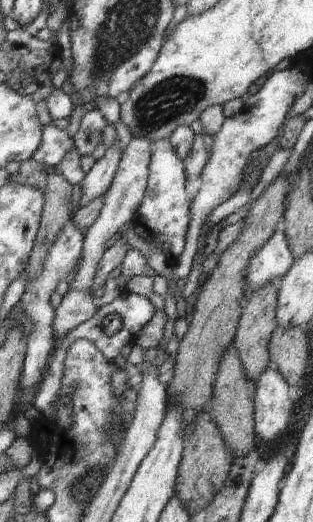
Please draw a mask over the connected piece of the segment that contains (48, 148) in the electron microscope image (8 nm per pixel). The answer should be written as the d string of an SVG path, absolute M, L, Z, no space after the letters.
M51 122L42 128L41 142L32 153L32 159L36 163L56 167L73 149L74 142L71 136Z

